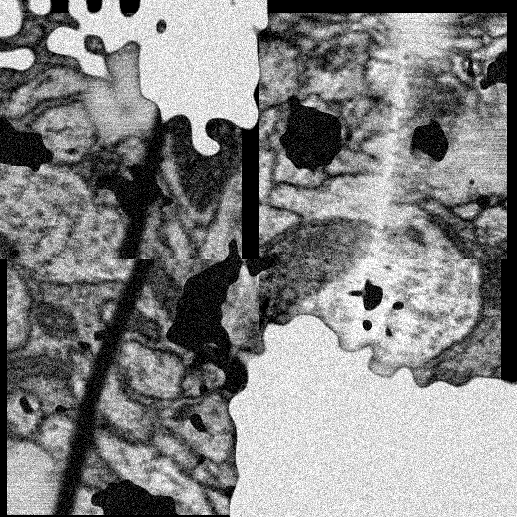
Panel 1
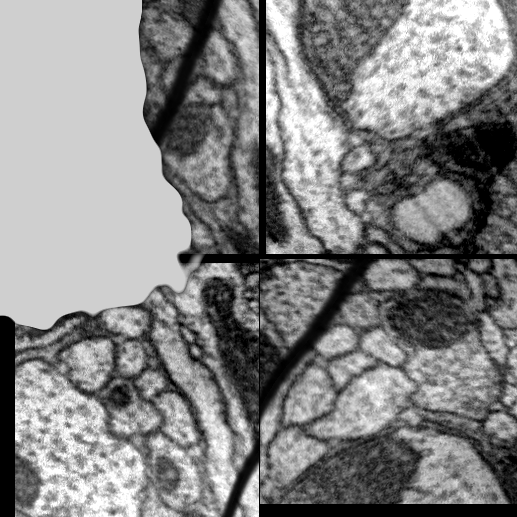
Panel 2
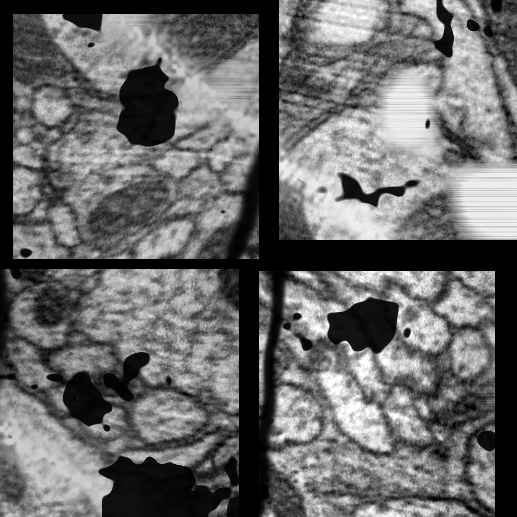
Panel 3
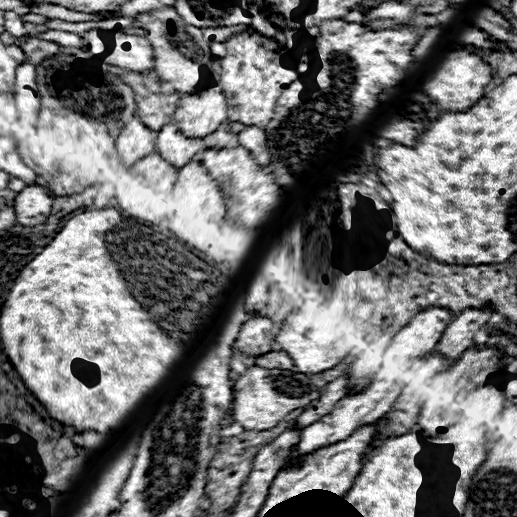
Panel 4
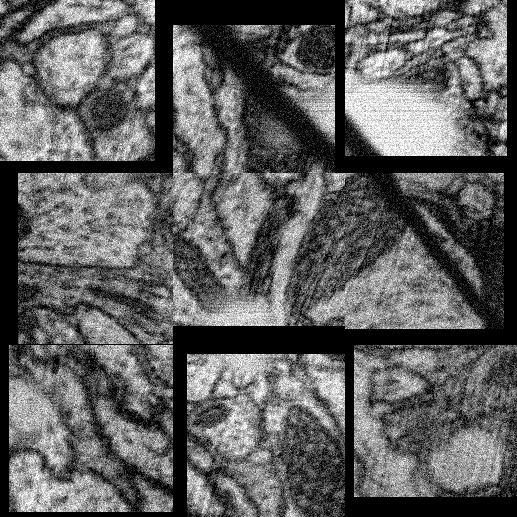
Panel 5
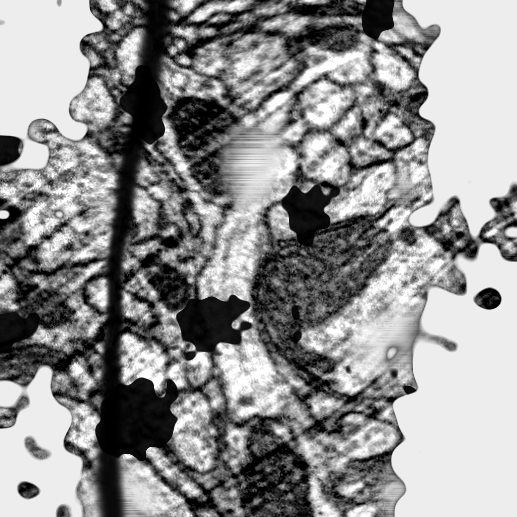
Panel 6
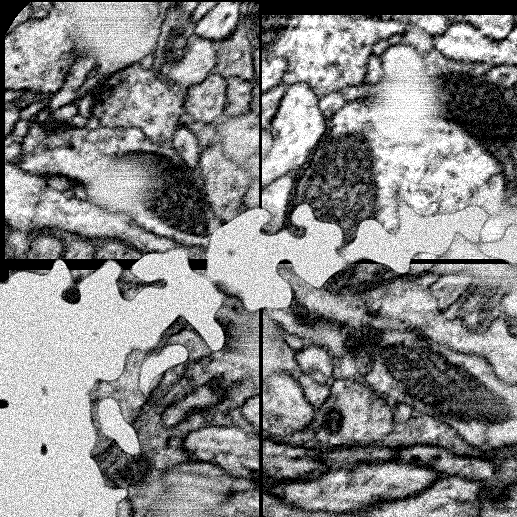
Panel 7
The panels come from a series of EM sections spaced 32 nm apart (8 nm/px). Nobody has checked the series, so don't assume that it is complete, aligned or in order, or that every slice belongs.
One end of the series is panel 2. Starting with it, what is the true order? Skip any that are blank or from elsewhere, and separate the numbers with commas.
2, 4, 3, 5, 7, 1, 6

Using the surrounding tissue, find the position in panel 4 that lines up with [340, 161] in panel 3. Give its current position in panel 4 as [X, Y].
[66, 342]

